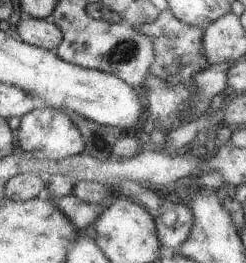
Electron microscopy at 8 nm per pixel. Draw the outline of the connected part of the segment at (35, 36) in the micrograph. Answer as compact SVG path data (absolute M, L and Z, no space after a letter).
M39 18L20 19L16 31L24 42L31 45L55 50L61 43L63 32L50 19Z

